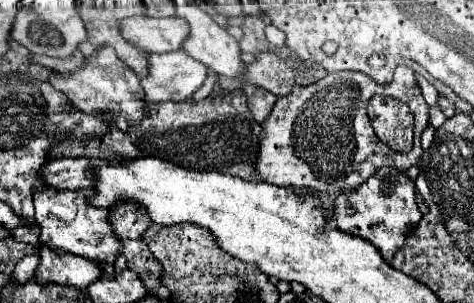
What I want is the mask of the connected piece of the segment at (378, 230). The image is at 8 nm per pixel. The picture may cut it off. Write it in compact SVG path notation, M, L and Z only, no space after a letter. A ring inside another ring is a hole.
M384 167L376 171L376 175L372 175L358 189L348 193L348 197L346 193L338 195L338 199L334 201L336 225L344 233L370 241L374 247L378 247L382 257L390 263L394 253L400 247L404 247L406 237L412 235L412 231L416 229L416 223L420 223L422 219L422 213L418 211L414 195L416 195L414 183L404 173L396 171L394 167Z

